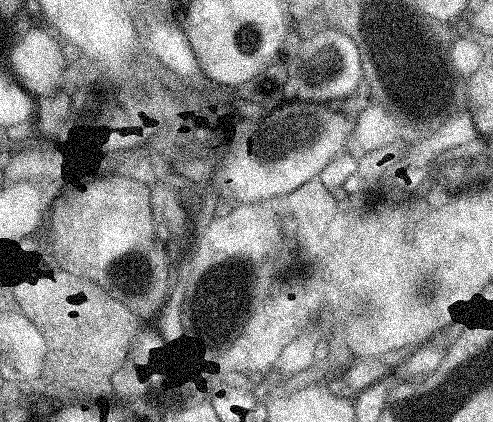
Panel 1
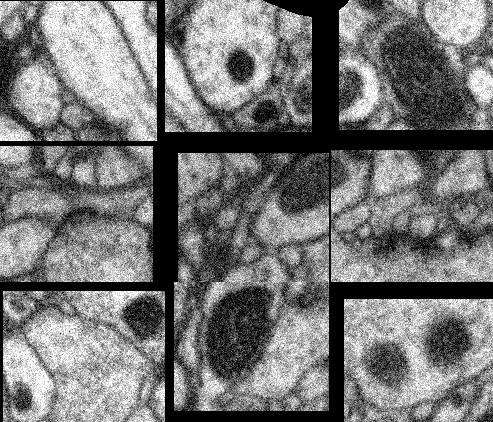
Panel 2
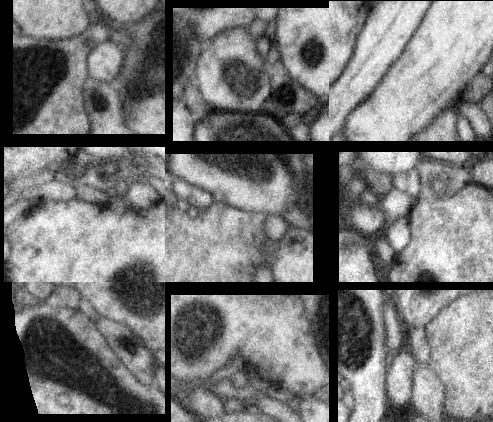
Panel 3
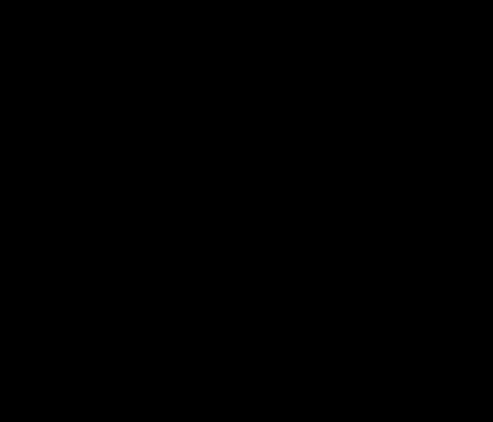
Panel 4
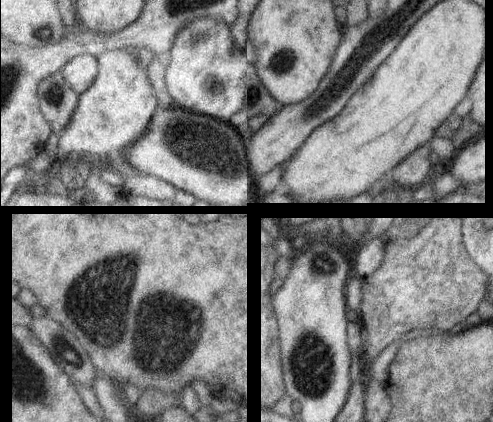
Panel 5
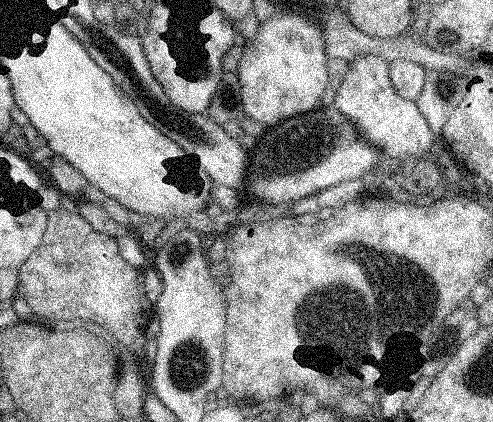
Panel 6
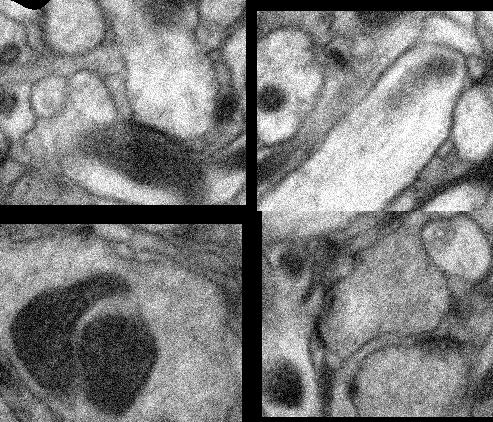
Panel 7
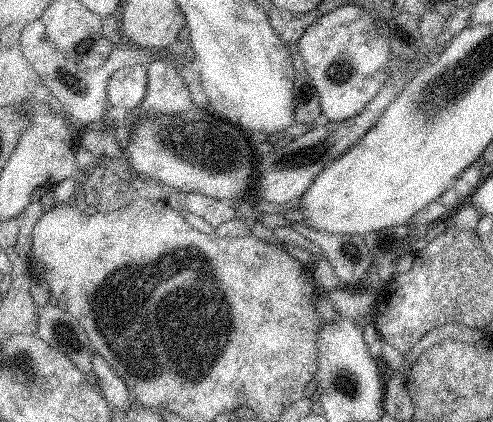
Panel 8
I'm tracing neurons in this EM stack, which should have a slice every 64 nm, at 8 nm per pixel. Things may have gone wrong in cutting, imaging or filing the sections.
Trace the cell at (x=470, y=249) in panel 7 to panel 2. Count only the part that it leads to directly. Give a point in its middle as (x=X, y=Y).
(x=16, y=249)

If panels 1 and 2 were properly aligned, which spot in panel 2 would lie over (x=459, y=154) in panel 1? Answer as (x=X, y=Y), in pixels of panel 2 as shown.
(x=473, y=200)

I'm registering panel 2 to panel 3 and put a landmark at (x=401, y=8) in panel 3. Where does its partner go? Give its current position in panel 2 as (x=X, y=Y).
(x=147, y=39)

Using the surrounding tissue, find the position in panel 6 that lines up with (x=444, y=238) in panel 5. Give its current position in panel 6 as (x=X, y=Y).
(x=62, y=232)

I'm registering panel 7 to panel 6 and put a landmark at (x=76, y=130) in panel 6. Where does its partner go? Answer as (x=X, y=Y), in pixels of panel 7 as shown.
(x=387, y=162)

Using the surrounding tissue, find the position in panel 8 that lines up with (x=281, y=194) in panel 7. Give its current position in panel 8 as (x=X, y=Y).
(x=344, y=169)

